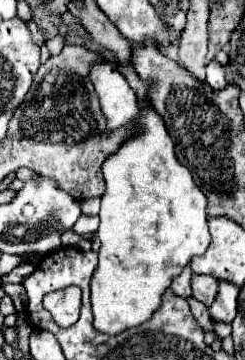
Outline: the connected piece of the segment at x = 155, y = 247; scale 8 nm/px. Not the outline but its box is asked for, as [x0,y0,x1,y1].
[89,60,211,336]

